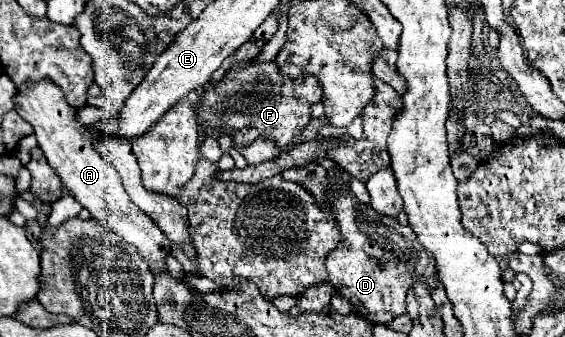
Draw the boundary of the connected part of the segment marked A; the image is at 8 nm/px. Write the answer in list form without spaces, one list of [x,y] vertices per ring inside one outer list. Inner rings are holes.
[[[40,82],[40,86],[28,86],[24,94],[18,94],[16,102],[20,102],[20,110],[16,112],[32,124],[38,146],[42,148],[48,164],[58,174],[62,184],[70,190],[70,194],[82,204],[82,208],[86,208],[94,218],[112,228],[120,238],[124,238],[124,242],[134,246],[154,274],[166,272],[166,258],[172,256],[168,236],[128,198],[120,174],[92,146],[88,130],[84,130],[84,126],[76,122],[76,110],[70,108],[68,102],[64,102],[60,88],[52,86],[52,82]]]

